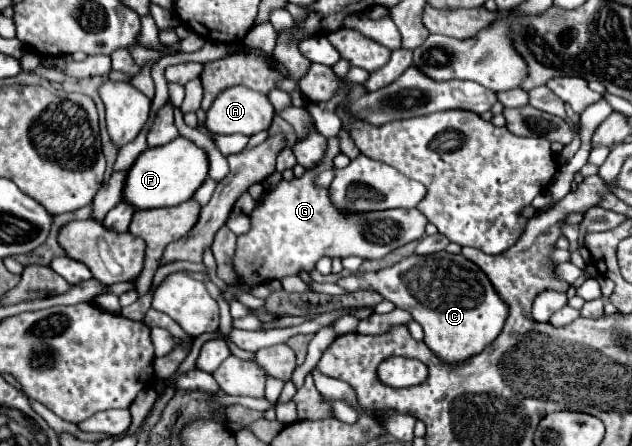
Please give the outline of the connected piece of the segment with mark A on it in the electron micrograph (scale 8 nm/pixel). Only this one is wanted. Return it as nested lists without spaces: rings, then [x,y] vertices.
[[[230,87],[222,91],[210,111],[204,127],[212,133],[254,135],[268,131],[274,119],[274,107],[266,95],[258,95],[246,87]]]

